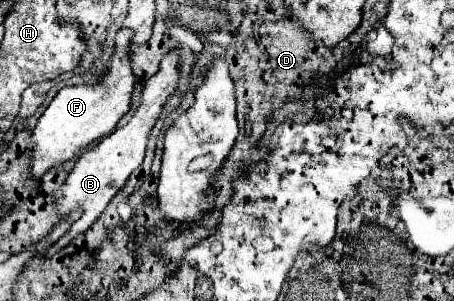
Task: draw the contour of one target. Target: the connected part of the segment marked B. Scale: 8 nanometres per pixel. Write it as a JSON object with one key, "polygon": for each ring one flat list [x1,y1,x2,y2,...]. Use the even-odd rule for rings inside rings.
{"polygon":[[171,50,161,60,159,72,145,82,143,102,141,102,137,114,131,118,131,122,127,126,123,126,123,128,117,128,113,134,103,138,99,146,95,146,91,152,85,152,81,156,81,160,77,162,77,166,69,174,65,186,61,188,61,194,57,194,57,208,61,210,63,218,65,218,65,214,69,214,69,210,75,210,75,208,81,208,83,216,77,222,73,222,71,232,65,234,65,238,61,238,61,242,57,242,57,246,47,250,47,256,57,254,73,238,83,234,105,212,105,208,111,202,111,198,125,186,129,174,143,164,149,134,151,134,151,130,153,130,153,126,155,126,155,122,157,122,167,98,177,90,177,80,179,80,179,52]]}

